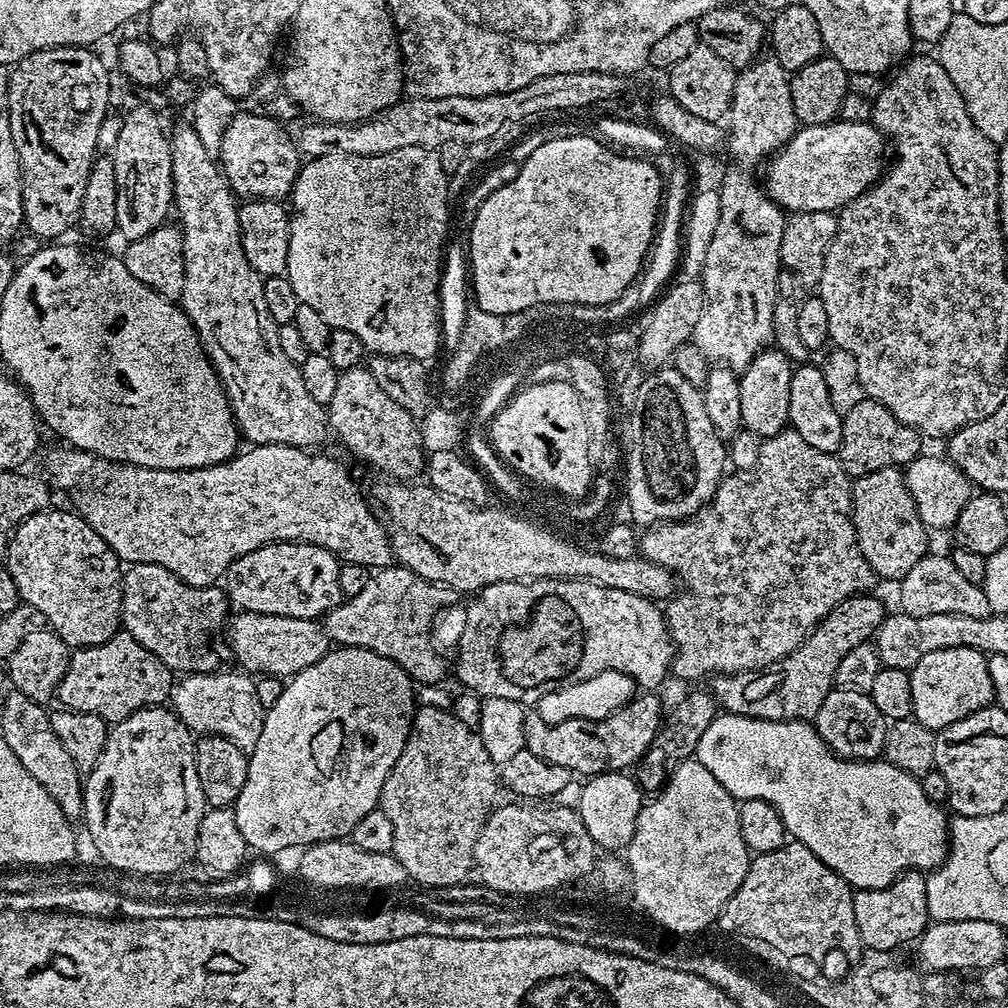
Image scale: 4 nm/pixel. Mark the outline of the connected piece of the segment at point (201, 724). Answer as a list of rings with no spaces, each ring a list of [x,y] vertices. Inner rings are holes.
[[[243,671],[193,672],[184,674],[173,683],[170,707],[176,717],[189,728],[193,734],[200,736],[221,736],[243,752],[251,753],[262,738],[265,710],[258,702],[256,680]]]

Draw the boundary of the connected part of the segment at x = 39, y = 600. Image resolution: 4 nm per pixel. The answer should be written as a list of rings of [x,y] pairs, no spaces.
[[[52,511],[36,512],[12,531],[6,553],[10,578],[14,578],[14,586],[18,586],[21,601],[37,608],[46,617],[48,628],[56,632],[69,649],[98,646],[114,638],[122,628],[122,562],[75,511]]]

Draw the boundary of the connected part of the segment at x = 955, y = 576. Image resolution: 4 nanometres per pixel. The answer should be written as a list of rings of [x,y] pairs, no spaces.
[[[929,554],[921,558],[918,566],[914,566],[914,570],[910,570],[910,574],[906,574],[904,579],[899,581],[898,588],[899,611],[914,618],[926,618],[926,614],[970,614],[970,618],[986,618],[993,615],[983,587],[969,582],[947,555]]]

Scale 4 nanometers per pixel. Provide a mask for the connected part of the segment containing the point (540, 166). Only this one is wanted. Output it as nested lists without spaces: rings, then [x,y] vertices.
[[[571,134],[552,142],[536,144],[533,152],[528,157],[523,157],[518,170],[518,178],[514,178],[514,182],[502,186],[502,190],[494,190],[494,194],[490,194],[490,198],[486,198],[486,202],[482,202],[482,206],[475,209],[476,217],[472,223],[470,250],[468,251],[470,288],[474,293],[475,307],[488,312],[493,318],[512,317],[527,308],[536,310],[541,306],[552,304],[577,304],[593,308],[599,304],[613,304],[622,293],[633,287],[634,281],[641,275],[642,269],[645,267],[646,257],[649,255],[654,233],[657,231],[658,213],[662,208],[662,175],[651,159],[641,158],[636,154],[619,156],[619,151],[613,150],[607,143],[597,139],[595,135],[592,136]]]

